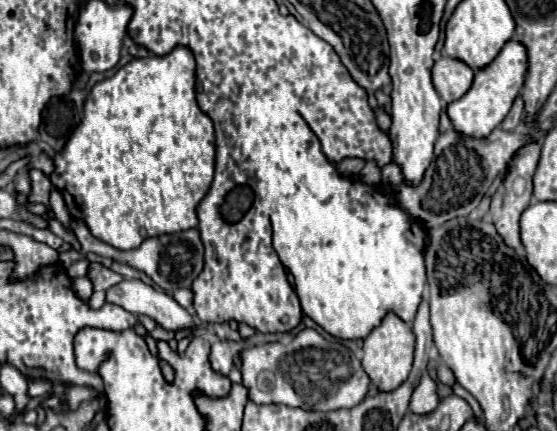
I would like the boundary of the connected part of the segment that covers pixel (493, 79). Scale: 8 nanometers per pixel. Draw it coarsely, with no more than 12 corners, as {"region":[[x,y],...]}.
{"region":[[508,40],[448,106],[462,134],[488,136],[524,86],[528,54]]}

